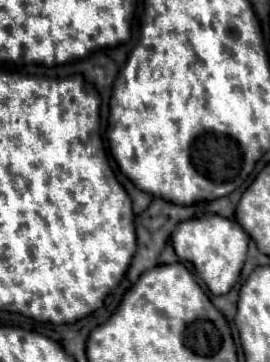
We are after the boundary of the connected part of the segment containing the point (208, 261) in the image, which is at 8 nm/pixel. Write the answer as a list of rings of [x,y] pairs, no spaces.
[[[215,213],[181,221],[175,227],[175,233],[171,235],[171,245],[179,259],[189,261],[195,267],[195,271],[199,273],[199,277],[205,281],[213,295],[229,293],[229,289],[239,279],[239,273],[247,257],[247,243],[249,235],[235,219],[227,219]]]

